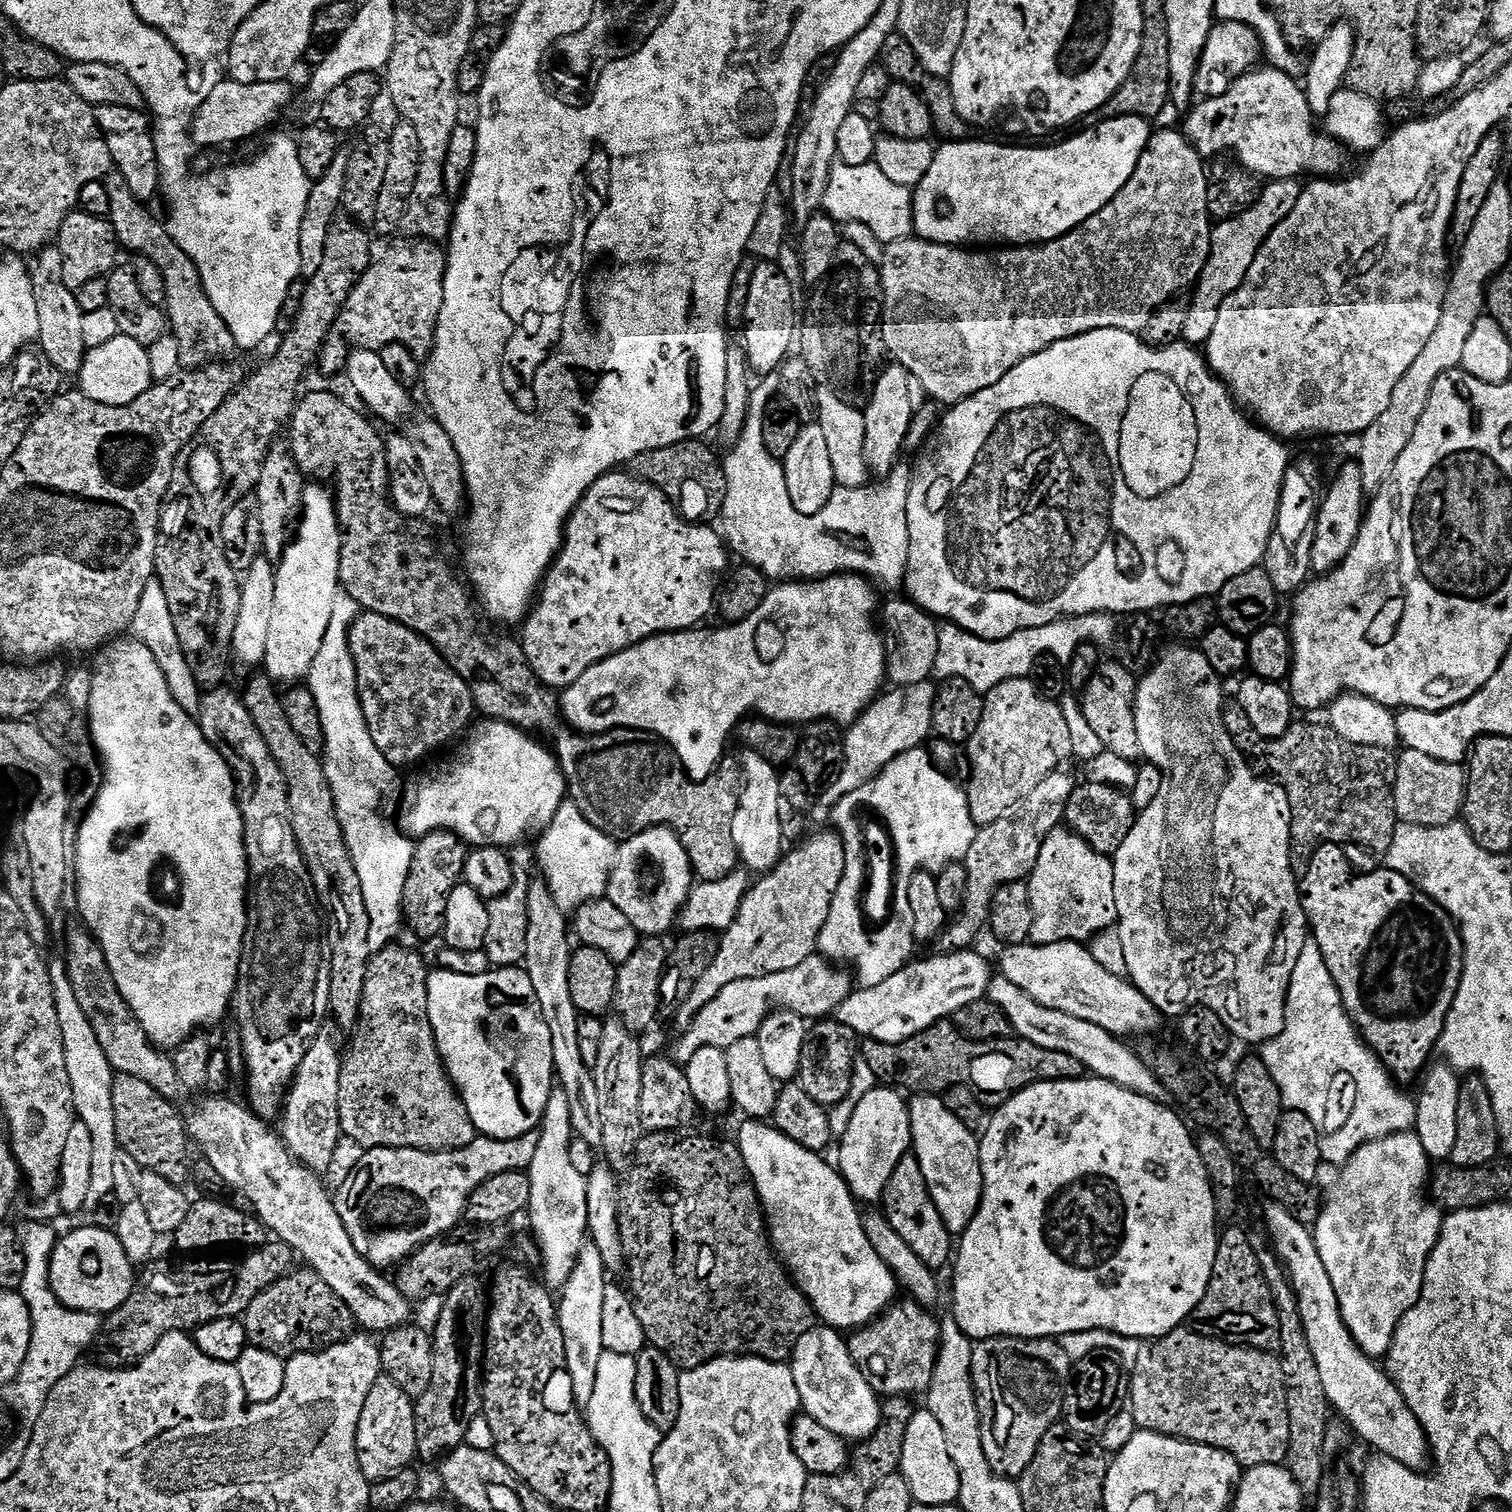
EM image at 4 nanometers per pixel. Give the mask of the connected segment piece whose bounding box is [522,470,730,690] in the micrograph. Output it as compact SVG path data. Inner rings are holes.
M620 470L602 476L585 492L568 517L564 543L538 589L534 607L522 624L524 653L541 684L553 690L568 688L578 682L590 666L615 652L661 632L695 629L699 625L696 623L711 608L713 611L718 585L729 571L730 552L715 527L699 528L679 520L674 505L662 489Z

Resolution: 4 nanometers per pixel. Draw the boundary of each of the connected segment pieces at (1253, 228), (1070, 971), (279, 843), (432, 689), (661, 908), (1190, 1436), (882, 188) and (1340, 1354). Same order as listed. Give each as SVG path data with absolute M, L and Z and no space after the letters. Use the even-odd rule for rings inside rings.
M1299 179L1274 180L1263 185L1263 192L1249 209L1240 216L1219 221L1212 229L1212 249L1208 255L1206 266L1194 291L1188 300L1186 314L1186 330L1184 340L1193 346L1207 345L1210 334L1214 334L1214 326L1218 322L1218 310L1222 310L1222 302L1230 298L1242 286L1250 266L1254 266L1254 258L1258 250L1266 242L1266 238L1277 226L1298 206L1298 198L1302 191Z
M1067 940L1061 944L1020 946L1015 949L1012 960L1020 964L1010 972L1010 978L1024 992L1030 993L1038 1003L1047 1008L1062 1010L1102 1026L1102 1030L1113 1032L1117 1038L1128 1038L1133 1032L1136 1038L1156 1034L1160 1028L1162 1013L1142 994L1136 985L1116 976L1110 970L1098 966L1091 951L1083 943ZM1024 971L1024 972L1023 972Z
M228 686L205 691L200 702L198 723L204 737L211 742L212 747L220 751L220 757L232 767L232 777L236 780L236 798L240 802L240 813L244 819L244 848L248 851L248 883L250 885L248 894L248 933L244 936L244 955L240 957L240 977L236 979L234 1016L236 1012L236 1020L240 1023L240 1040L244 1043L244 1064L248 1067L247 1103L260 1120L271 1122L270 1120L274 1119L275 1116L277 1119L281 1115L284 1101L291 1089L292 1079L296 1076L298 1066L302 1066L302 1058L306 1058L306 1050L312 1044L312 1039L325 1027L324 1016L326 1020L330 1012L328 1007L330 966L328 965L328 954L326 951L326 920L318 903L314 882L310 878L304 856L300 852L298 838L294 834L286 778L282 774L280 764L274 758L274 754L270 754L270 746L266 746L266 738L262 738L258 726L254 726L254 718L250 718L248 708L245 706L243 699L237 693L235 696L228 689Z
M375 614L357 615L348 634L348 648L356 667L356 693L360 696L366 718L364 727L370 730L374 746L378 746L394 768L408 766L430 755L435 748L450 743L460 731L463 733L473 723L472 711L478 707L473 685L439 652L429 651L428 672L416 672L416 659L420 656L416 648L425 647L425 644L424 637L411 632L406 625Z
M648 826L645 830L637 831L636 835L631 837L630 844L644 851L644 856L650 863L656 867L656 872L660 875L660 881L656 884L652 896L639 896L636 893L636 887L640 880L636 877L636 872L628 868L625 872L617 871L614 876L614 884L624 888L618 897L618 905L625 915L632 921L634 927L640 934L652 938L656 932L664 932L671 924L677 923L678 917L684 910L684 904L688 901L688 895L692 893L694 887L694 875L691 866L691 860L687 856L683 843L680 841L680 834L677 829L669 826Z
M1181 1326L1141 1347L1134 1358L1136 1369L1130 1372L1130 1411L1136 1419L1137 1429L1220 1448L1245 1469L1263 1464L1284 1464L1290 1450L1290 1414L1279 1355L1220 1339Z
M839 160L833 163L823 209L826 212L836 210L830 217L840 224L852 222L863 225L865 220L874 222L874 226L880 226L880 228L876 228L872 236L882 244L907 239L914 230L911 189L891 182L874 162L866 166L854 167L846 166ZM882 206L884 206L884 212L882 212ZM856 210L860 210L860 212L856 212ZM896 222L898 222L898 228L894 228Z
M1268 1202L1265 1205L1266 1236L1296 1292L1304 1333L1314 1353L1314 1362L1318 1362L1318 1374L1322 1378L1329 1405L1335 1413L1337 1410L1338 1416L1348 1424L1351 1431L1357 1437L1360 1435L1370 1447L1376 1448L1372 1450L1379 1455L1394 1458L1407 1468L1427 1469L1430 1449L1426 1434L1418 1418L1414 1418L1414 1412L1406 1406L1396 1384L1388 1377L1387 1371L1358 1347L1344 1324L1338 1295L1334 1292L1325 1263L1318 1254L1309 1225L1298 1222L1288 1208L1281 1204Z

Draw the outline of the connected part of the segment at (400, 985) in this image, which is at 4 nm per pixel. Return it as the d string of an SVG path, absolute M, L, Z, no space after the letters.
M387 946L375 953L368 961L366 970L366 986L362 990L362 1006L360 1007L360 1019L354 1029L356 1037L352 1040L348 1052L343 1053L340 1062L340 1085L338 1086L338 1106L340 1107L340 1130L345 1137L348 1136L356 1144L361 1144L361 1149L373 1148L423 1148L429 1152L447 1152L454 1148L470 1146L472 1140L477 1139L478 1133L472 1124L470 1114L466 1110L460 1093L456 1091L455 1084L448 1077L448 1070L444 1061L440 1059L440 1051L436 1045L436 1035L430 1026L428 1017L428 973L429 965L424 965L424 960L416 952L408 948L393 948Z

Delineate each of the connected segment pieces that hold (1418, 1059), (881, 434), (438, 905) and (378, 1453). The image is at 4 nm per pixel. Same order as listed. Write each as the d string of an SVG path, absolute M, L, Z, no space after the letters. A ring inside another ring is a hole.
M1322 844L1311 853L1312 861L1308 864L1304 876L1299 881L1300 901L1304 904L1304 913L1308 915L1308 926L1311 939L1316 940L1320 947L1318 953L1327 975L1333 984L1340 991L1340 1001L1344 1004L1344 1009L1348 1011L1348 1016L1356 1026L1356 1031L1360 1033L1365 1044L1372 1049L1372 1053L1380 1059L1380 1063L1388 1069L1389 1073L1397 1081L1412 1080L1420 1071L1425 1071L1424 1063L1431 1058L1432 1052L1437 1051L1440 1043L1440 1035L1444 1032L1444 1023L1450 1014L1450 1006L1458 994L1458 986L1462 982L1464 973L1464 937L1460 935L1460 929L1455 920L1449 916L1448 911L1442 905L1436 903L1421 892L1416 885L1411 884L1402 874L1392 872L1387 866L1380 866L1377 872L1355 872L1352 864L1348 861L1345 849L1339 844Z
M889 363L876 380L872 396L868 399L868 407L863 409L864 461L867 462L868 471L873 477L888 477L897 464L900 447L914 424L912 388L914 389L914 384L908 371L901 364Z
M446 829L427 832L415 841L414 858L410 862L410 874L404 887L403 919L424 940L439 937L444 931L446 906L450 894L461 883L464 875L464 861L468 859L469 845L459 836Z
M383 1374L374 1382L366 1398L366 1406L362 1406L362 1418L356 1427L356 1457L362 1474L370 1482L390 1478L417 1459L416 1405L395 1382Z

